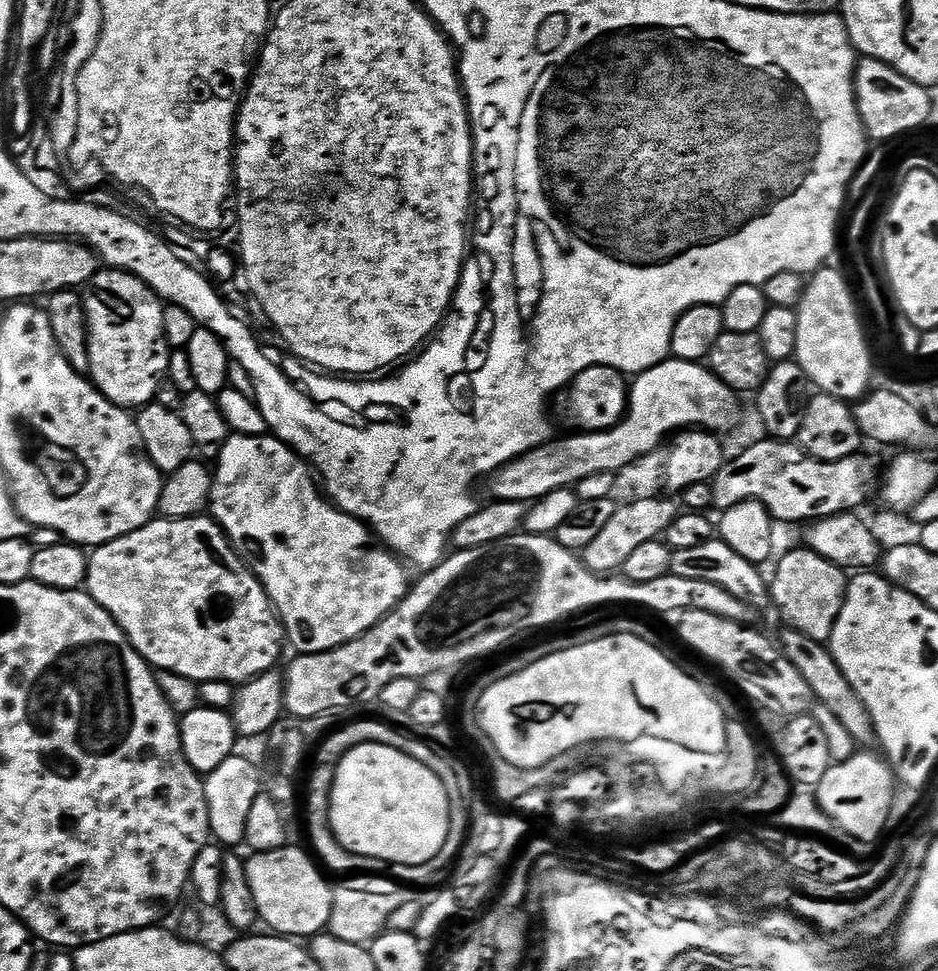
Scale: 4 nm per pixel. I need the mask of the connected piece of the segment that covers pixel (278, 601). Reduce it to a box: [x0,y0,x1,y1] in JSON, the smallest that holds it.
[210,434,410,654]

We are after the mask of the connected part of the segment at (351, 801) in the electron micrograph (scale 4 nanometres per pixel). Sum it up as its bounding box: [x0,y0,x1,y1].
[330,744,450,866]

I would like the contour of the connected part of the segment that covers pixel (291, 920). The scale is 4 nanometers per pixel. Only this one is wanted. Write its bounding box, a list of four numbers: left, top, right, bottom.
[246,846,333,938]

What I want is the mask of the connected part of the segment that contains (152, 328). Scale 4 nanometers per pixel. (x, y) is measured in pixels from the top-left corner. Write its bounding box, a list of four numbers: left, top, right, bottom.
[83,268,170,410]

